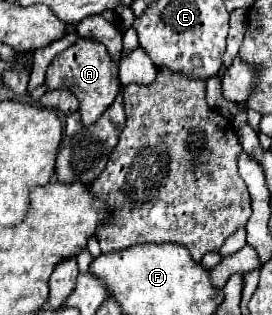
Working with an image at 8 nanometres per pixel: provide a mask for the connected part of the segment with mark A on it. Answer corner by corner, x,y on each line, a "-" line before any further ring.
77,39
77,43
73,47
59,53
47,69
45,85
49,89
71,89
73,95
77,95
77,99
81,103
79,105
81,121
85,127
95,123
105,113
105,109
115,101
115,97
121,89
117,67
111,61
107,49
101,43
95,43
91,39

